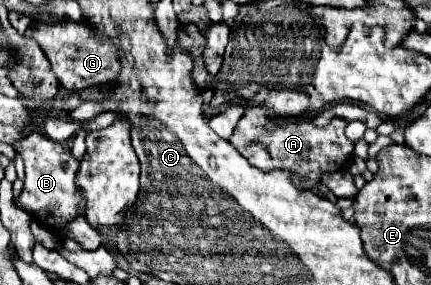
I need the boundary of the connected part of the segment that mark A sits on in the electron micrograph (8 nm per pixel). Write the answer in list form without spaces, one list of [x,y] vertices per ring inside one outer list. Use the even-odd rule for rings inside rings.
[[[249,111],[251,115],[243,115],[241,121],[237,123],[231,143],[233,147],[257,169],[261,171],[271,171],[271,169],[283,169],[295,173],[295,183],[303,189],[315,187],[319,181],[321,173],[329,171],[339,171],[343,169],[355,149],[355,143],[347,139],[345,127],[347,121],[341,117],[335,117],[327,127],[315,127],[309,121],[287,121],[283,125],[275,125],[269,129],[267,125],[259,125],[257,111]],[[325,135],[325,137],[323,137]]]

